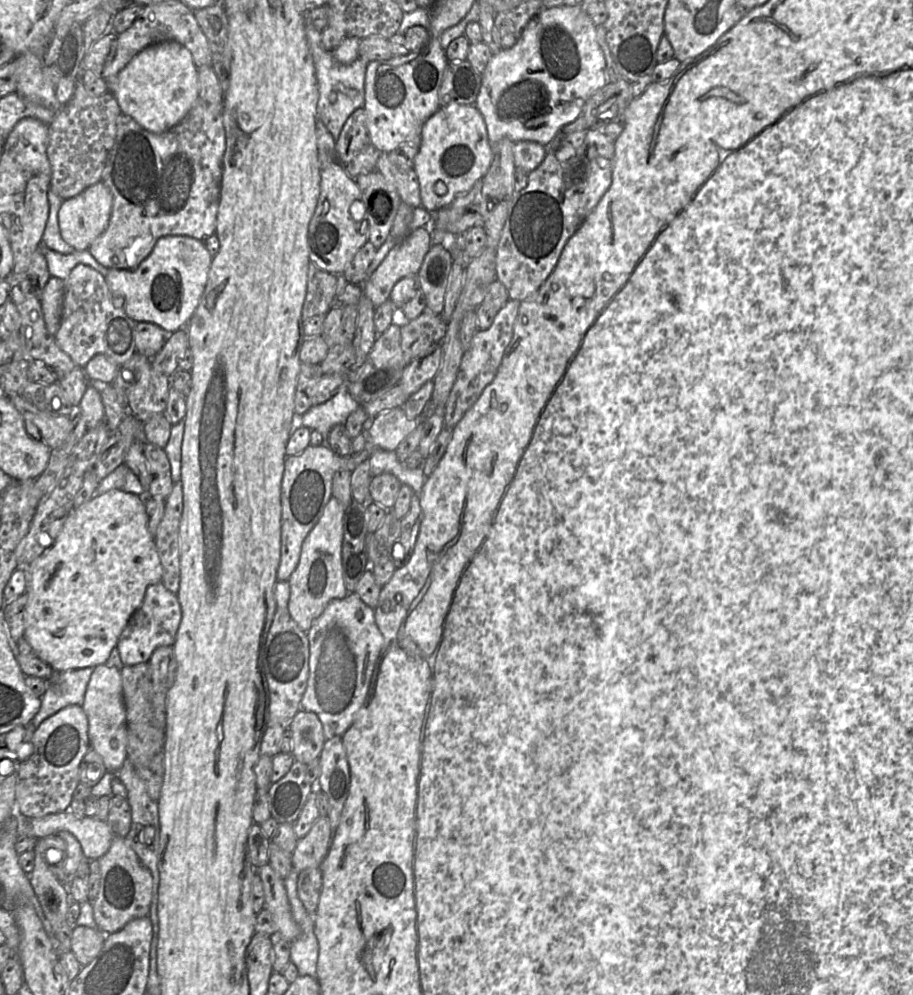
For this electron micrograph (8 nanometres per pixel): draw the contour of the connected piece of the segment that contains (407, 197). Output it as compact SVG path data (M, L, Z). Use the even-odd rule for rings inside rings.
M382 153L378 158L375 170L395 186L402 202L412 207L421 207L419 181L413 169L398 168L390 161L388 154Z

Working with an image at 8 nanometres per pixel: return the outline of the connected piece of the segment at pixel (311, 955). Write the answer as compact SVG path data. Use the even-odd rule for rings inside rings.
M292 869L289 875L283 879L291 912L300 930L299 936L290 944L290 958L299 975L317 978L319 945L314 920L298 897L298 874L299 872Z

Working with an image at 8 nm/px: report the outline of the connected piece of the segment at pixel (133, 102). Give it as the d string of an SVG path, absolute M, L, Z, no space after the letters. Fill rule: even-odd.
M176 41L152 44L139 52L120 71L112 91L123 114L157 134L178 124L195 104L198 93L198 67L190 51Z

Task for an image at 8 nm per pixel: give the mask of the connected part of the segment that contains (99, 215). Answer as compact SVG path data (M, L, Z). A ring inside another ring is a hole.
M102 182L64 200L58 223L63 240L74 250L87 250L105 231L112 212L113 196Z

